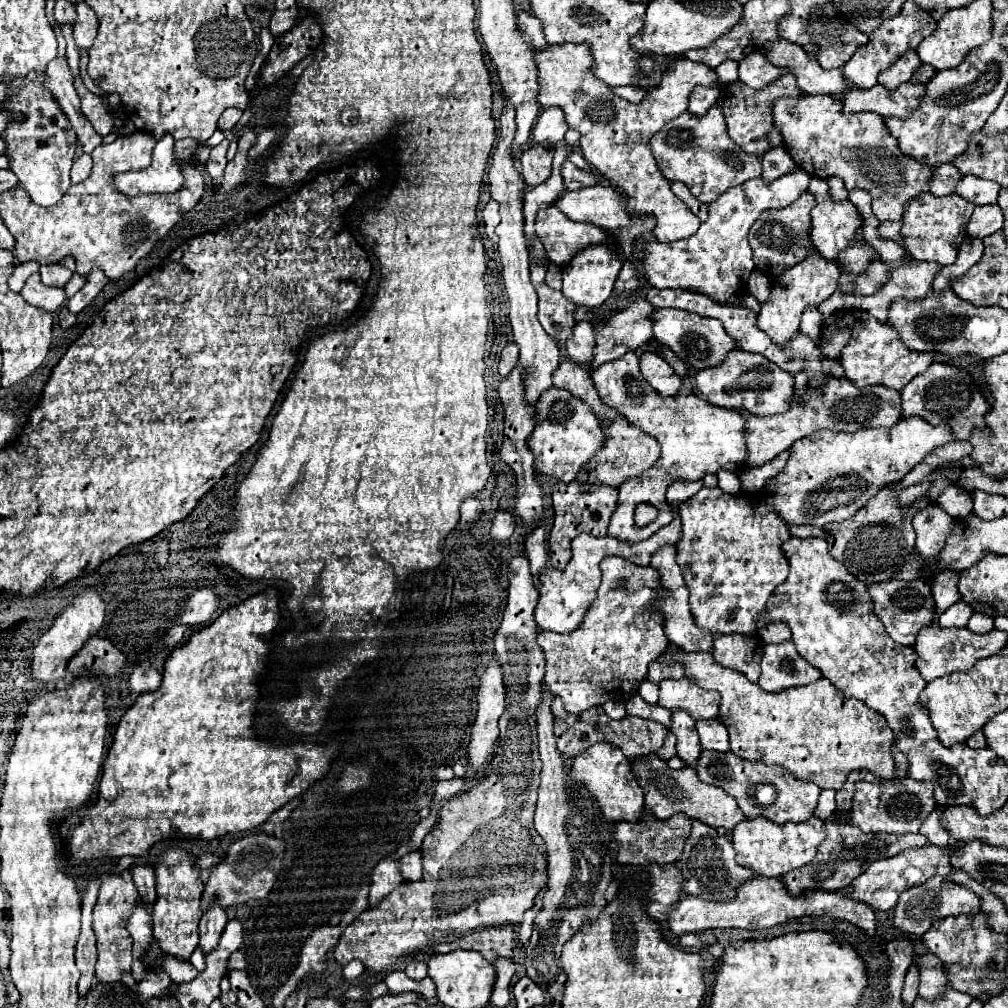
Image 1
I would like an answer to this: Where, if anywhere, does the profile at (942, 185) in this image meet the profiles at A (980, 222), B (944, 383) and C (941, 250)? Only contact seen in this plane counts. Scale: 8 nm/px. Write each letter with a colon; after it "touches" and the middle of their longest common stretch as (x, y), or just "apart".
A: apart
B: apart
C: touches (940, 195)

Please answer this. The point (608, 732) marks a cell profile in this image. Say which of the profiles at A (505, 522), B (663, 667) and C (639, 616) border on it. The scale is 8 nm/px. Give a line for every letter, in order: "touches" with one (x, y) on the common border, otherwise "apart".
A: apart
B: apart
C: touches (574, 713)

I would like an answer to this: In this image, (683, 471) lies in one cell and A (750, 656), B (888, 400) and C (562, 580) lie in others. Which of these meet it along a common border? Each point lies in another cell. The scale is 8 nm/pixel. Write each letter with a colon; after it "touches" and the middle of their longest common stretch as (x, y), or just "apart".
A: apart
B: touches (744, 439)
C: touches (639, 540)

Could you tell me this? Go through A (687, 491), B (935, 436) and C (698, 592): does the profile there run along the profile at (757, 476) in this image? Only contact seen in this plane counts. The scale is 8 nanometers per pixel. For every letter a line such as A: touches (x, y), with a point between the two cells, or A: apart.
A: apart
B: touches (777, 472)
C: touches (749, 492)

